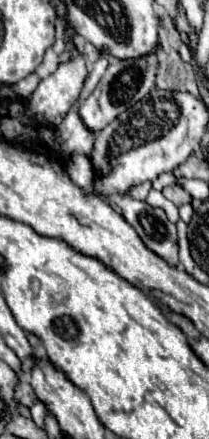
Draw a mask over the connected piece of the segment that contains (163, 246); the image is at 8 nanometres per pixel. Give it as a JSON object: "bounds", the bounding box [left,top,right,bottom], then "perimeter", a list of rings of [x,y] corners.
{"bounds":[108,193,178,265],"perimeter":[[[112,193],[108,199],[122,209],[124,219],[136,229],[148,249],[166,259],[168,265],[178,265],[176,225],[168,221],[162,209],[150,207],[144,201],[136,201],[126,193]]]}

